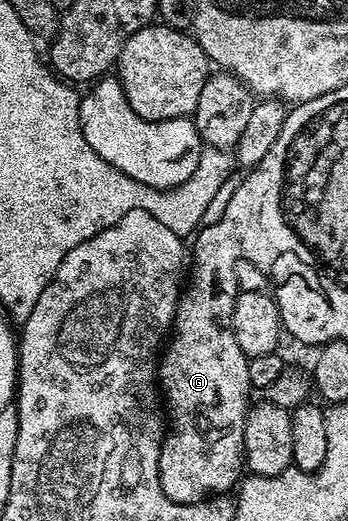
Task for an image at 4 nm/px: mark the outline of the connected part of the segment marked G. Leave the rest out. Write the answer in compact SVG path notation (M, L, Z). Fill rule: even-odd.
M175 316L172 352L164 365L167 435L161 441L157 471L159 486L171 502L198 504L238 487L245 459L243 430L251 407L249 361L227 322L217 336L181 336L181 320ZM213 446L219 446L219 458L205 458Z

